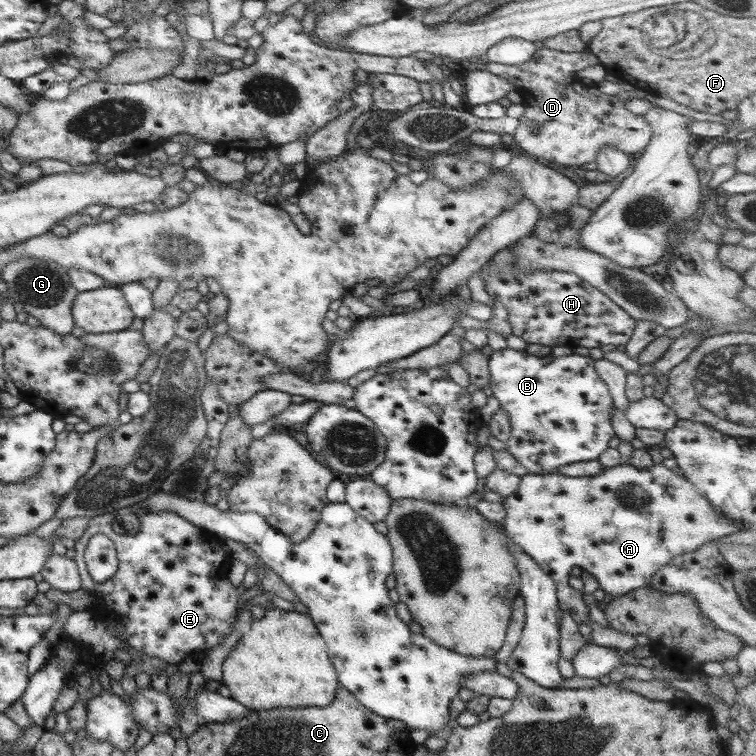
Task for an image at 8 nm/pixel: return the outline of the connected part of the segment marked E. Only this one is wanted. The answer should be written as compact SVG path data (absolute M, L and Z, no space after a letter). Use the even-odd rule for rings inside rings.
M112 510L111 512L101 513L99 516L92 516L89 518L89 525L85 527L85 533L81 535L76 541L74 541L73 550L75 551L75 556L73 558L73 562L77 567L78 575L80 576L80 589L85 590L87 593L92 594L93 597L96 597L96 607L95 611L93 611L93 618L101 621L104 624L106 621L108 624L107 633L110 636L113 636L115 639L121 638L127 645L142 653L143 655L147 655L151 658L157 658L159 660L163 660L165 664L178 664L179 662L183 662L187 656L194 657L196 654L202 652L202 654L207 654L211 648L214 648L219 644L219 642L226 636L231 628L233 628L233 624L236 620L236 611L237 608L237 599L239 595L237 594L237 590L233 587L230 582L226 579L226 565L229 562L229 556L225 552L225 549L222 547L223 542L222 539L216 537L214 534L207 533L201 528L197 528L193 526L193 524L189 524L184 518L181 516L177 516L175 512L169 512L169 510L161 510L161 512L147 512L147 514L137 513L136 516L139 519L140 527L139 531L133 535L125 535L125 534L117 534L111 529L111 524L115 522L115 515L118 513L116 510ZM95 534L103 534L111 540L113 543L113 547L115 547L115 553L117 553L117 571L109 580L106 582L97 583L94 582L87 573L87 568L85 566L85 562L83 560L84 550L87 546L87 541L91 538L91 536Z

